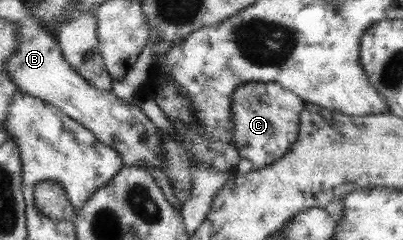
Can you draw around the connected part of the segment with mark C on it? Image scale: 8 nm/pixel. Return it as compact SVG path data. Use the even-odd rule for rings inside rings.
M244 82L229 97L231 134L239 156L248 159L253 168L270 166L294 143L298 133L299 111L304 102L277 83Z

